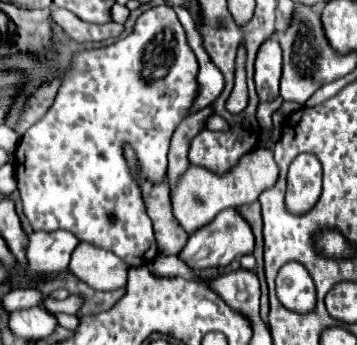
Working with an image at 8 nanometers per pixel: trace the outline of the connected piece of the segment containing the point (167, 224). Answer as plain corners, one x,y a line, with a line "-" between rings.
164,180
160,186
142,182
142,192
144,192
148,216
154,222
154,234
160,254
178,254
184,248
188,234
172,214
168,182

